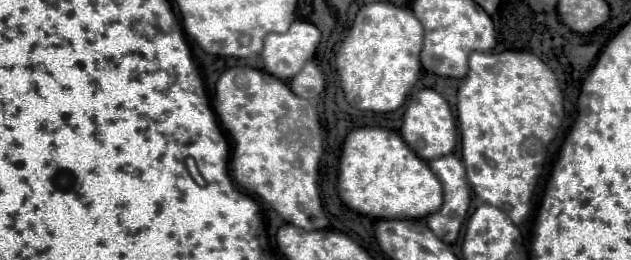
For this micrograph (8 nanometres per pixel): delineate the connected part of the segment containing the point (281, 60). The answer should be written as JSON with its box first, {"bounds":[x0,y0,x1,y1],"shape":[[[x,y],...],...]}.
{"bounds":[262,20,320,80],"shape":[[[296,20],[288,32],[266,36],[262,50],[264,70],[280,80],[290,80],[314,56],[318,44],[320,30],[310,22]]]}

